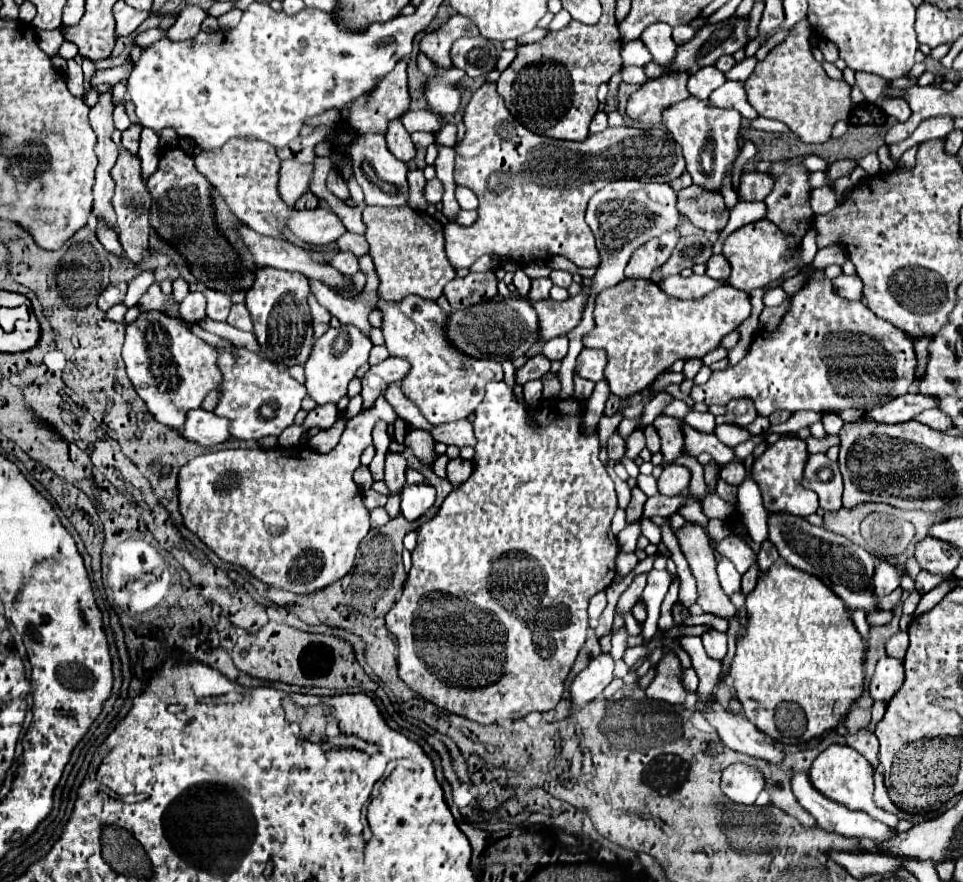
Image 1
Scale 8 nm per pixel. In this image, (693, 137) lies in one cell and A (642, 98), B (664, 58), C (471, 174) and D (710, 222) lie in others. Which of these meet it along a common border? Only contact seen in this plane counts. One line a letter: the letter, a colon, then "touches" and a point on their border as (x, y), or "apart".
A: touches (673, 105)
B: apart
C: touches (680, 148)
D: touches (705, 189)

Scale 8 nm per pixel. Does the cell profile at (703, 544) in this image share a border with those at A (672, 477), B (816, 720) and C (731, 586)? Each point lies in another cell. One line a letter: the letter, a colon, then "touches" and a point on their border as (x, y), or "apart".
A: apart
B: touches (746, 614)
C: touches (719, 581)

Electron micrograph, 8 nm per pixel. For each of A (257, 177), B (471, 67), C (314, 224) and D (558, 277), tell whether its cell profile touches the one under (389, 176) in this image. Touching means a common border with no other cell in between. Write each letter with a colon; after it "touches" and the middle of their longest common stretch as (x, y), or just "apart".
A: apart
B: apart
C: apart
D: apart

